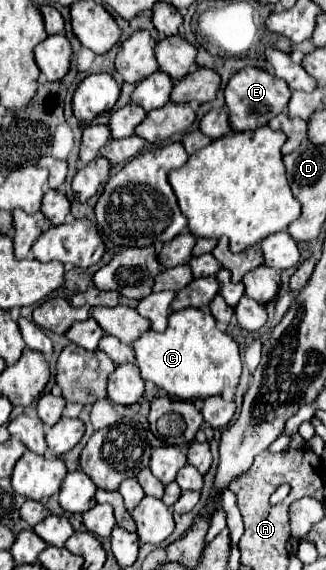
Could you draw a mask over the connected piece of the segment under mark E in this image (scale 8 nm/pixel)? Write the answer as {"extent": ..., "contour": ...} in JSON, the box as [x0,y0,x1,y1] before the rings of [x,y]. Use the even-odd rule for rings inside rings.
{"extent":[225,67,291,131],"contour":[[[259,67],[241,69],[229,79],[227,89],[225,89],[225,101],[229,107],[229,121],[231,121],[233,131],[253,131],[257,127],[267,125],[269,119],[273,119],[275,115],[287,109],[289,99],[291,99],[289,85],[283,79]]]}

